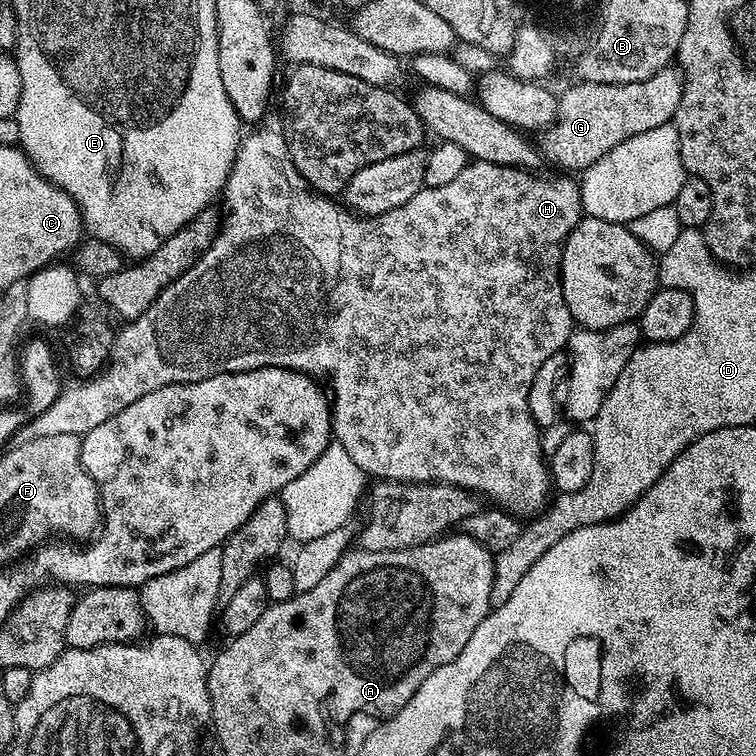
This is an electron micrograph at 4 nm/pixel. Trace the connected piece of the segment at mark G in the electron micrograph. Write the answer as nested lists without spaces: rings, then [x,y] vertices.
[[[672,66],[658,70],[642,82],[598,84],[595,80],[584,80],[579,83],[559,93],[556,121],[538,136],[541,157],[547,163],[549,160],[557,164],[560,170],[588,168],[626,138],[669,123],[675,117],[684,89],[683,75]]]

